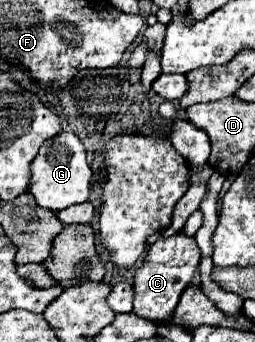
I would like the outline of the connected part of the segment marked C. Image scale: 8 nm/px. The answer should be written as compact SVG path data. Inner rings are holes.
M177 233L175 237L159 239L157 243L153 243L147 251L145 263L135 271L135 277L133 277L133 287L135 287L133 313L149 321L171 319L181 293L193 281L193 275L199 267L199 259L201 259L201 251L193 237L185 237Z

